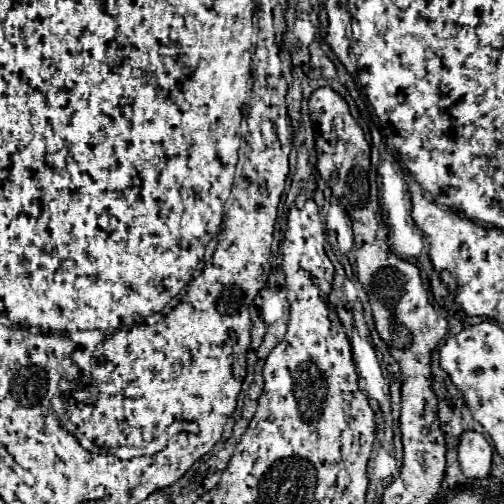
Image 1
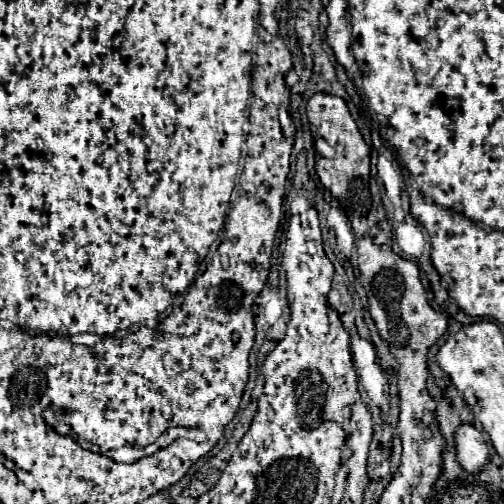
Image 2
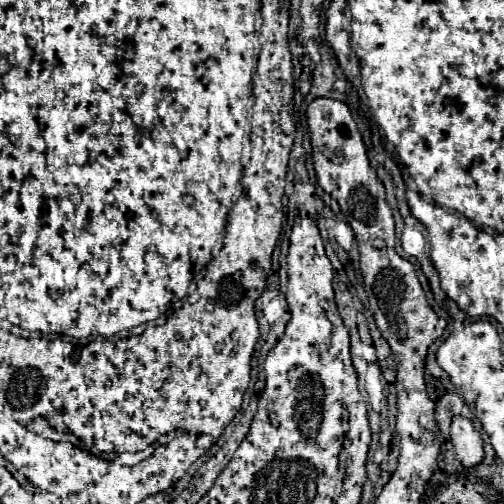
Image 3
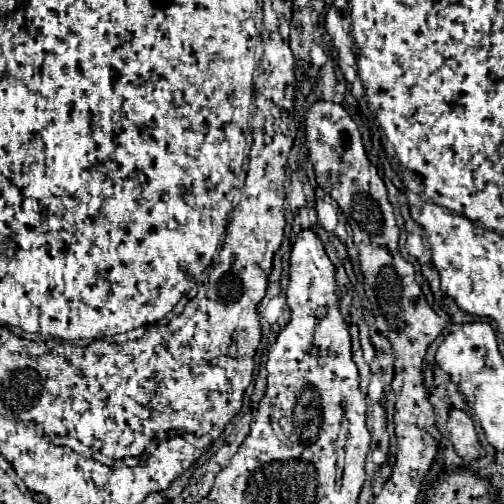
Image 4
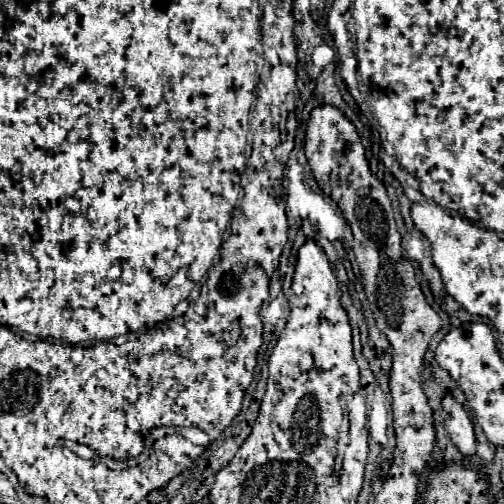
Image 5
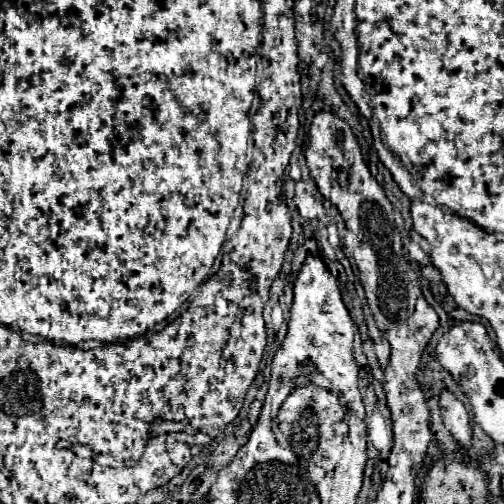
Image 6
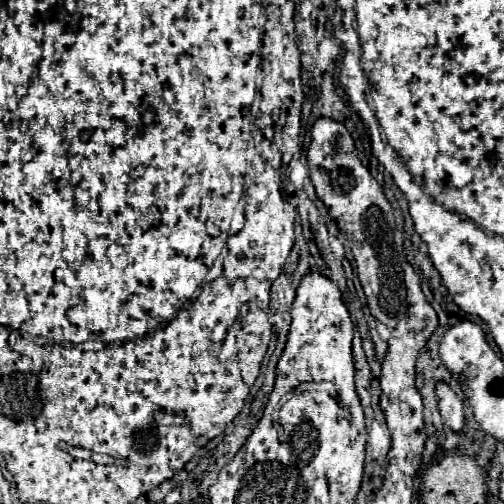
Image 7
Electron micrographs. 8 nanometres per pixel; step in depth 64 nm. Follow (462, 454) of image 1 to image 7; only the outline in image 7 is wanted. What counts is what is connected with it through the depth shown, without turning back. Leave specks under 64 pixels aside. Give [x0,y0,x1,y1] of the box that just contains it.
[436,382,464,432]

